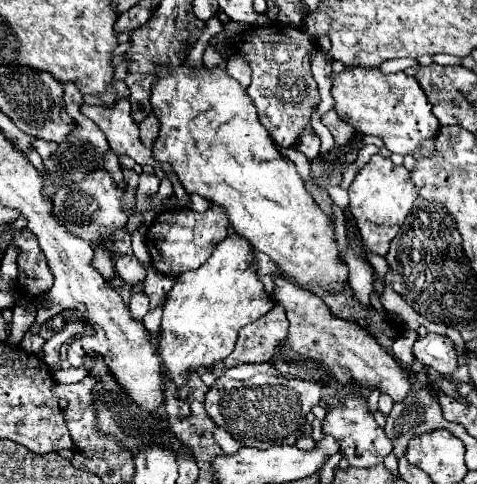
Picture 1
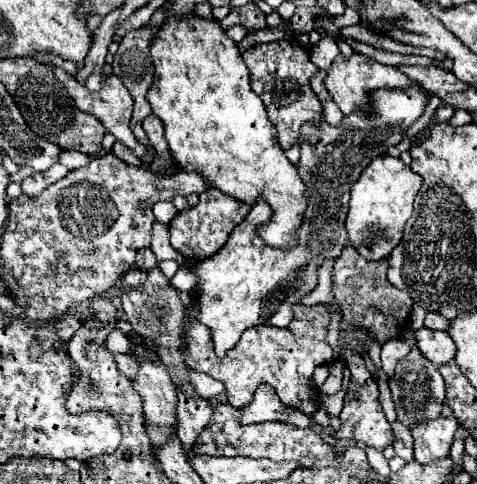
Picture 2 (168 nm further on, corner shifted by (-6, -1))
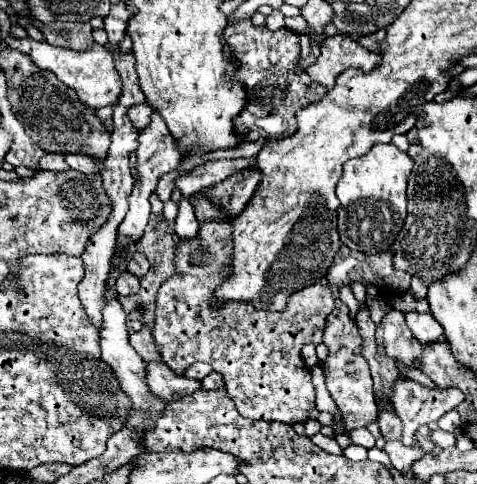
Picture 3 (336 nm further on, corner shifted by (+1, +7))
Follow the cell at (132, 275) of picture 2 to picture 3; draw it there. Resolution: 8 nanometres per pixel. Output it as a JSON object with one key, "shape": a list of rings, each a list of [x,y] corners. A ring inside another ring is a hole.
{"shape":[[[123,272],[123,274],[117,278],[117,282],[115,282],[115,290],[117,290],[117,294],[121,294],[121,296],[135,294],[137,288],[139,288],[139,278],[133,276],[133,274],[129,274],[129,272]]]}

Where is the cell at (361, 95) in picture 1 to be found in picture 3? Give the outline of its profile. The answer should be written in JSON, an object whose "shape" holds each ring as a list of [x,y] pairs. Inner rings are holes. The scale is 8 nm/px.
{"shape":[[[347,34],[327,36],[321,44],[321,54],[315,64],[307,66],[305,72],[311,80],[323,84],[327,90],[333,88],[335,78],[345,68],[361,68],[363,72],[373,70],[381,62],[377,52],[369,52],[355,38]]]}

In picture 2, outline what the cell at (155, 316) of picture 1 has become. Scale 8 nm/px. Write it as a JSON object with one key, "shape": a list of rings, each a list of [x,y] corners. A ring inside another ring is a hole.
{"shape":[[[180,268],[178,272],[176,272],[176,276],[170,280],[170,286],[174,288],[174,290],[180,290],[180,292],[190,292],[192,288],[194,288],[194,282],[196,282],[196,278],[194,278],[194,274],[190,274],[186,268]]]}

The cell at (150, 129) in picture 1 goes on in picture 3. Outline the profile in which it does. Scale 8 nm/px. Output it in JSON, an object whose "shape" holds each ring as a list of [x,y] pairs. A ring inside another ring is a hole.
{"shape":[[[145,102],[143,104],[135,104],[133,108],[129,108],[129,120],[133,122],[133,126],[137,130],[141,130],[141,128],[145,128],[149,124],[149,116],[151,116],[151,108]]]}

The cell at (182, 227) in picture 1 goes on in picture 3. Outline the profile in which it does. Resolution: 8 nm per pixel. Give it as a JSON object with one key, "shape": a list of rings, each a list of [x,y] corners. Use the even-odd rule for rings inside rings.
{"shape":[[[253,166],[229,176],[229,180],[223,180],[221,184],[215,184],[211,188],[193,194],[189,202],[195,208],[199,224],[241,214],[245,204],[257,190],[259,182],[261,182],[261,170]]]}

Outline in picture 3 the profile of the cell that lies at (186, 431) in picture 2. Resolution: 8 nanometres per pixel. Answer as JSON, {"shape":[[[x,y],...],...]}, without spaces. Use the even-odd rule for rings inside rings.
{"shape":[[[145,362],[145,366],[145,382],[149,384],[149,390],[161,396],[165,402],[193,394],[201,388],[199,380],[175,376],[163,362]]]}

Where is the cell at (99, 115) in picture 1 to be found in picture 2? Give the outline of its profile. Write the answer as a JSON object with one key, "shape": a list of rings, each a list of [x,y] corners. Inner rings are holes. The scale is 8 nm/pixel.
{"shape":[[[54,68],[54,74],[56,74],[56,78],[66,86],[68,94],[72,96],[72,100],[76,102],[76,106],[78,106],[80,110],[84,110],[84,112],[96,116],[96,118],[104,124],[104,128],[106,128],[118,142],[122,142],[124,146],[128,146],[138,158],[144,158],[144,156],[148,154],[148,148],[136,140],[136,136],[132,134],[132,130],[130,130],[130,126],[128,126],[128,124],[130,124],[132,104],[134,104],[134,102],[132,102],[132,96],[130,96],[128,88],[120,82],[120,78],[116,78],[116,76],[112,74],[112,76],[104,78],[104,84],[102,84],[102,90],[100,90],[100,92],[88,92],[82,84],[78,84],[78,80],[76,80],[74,76],[70,76],[70,74],[64,72],[62,68]]]}

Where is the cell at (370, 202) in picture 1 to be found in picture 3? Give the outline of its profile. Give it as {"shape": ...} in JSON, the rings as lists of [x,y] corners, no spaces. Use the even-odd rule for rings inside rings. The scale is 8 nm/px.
{"shape":[[[375,144],[365,156],[347,160],[343,164],[341,180],[337,182],[337,198],[341,206],[337,208],[337,226],[341,242],[351,248],[365,254],[379,254],[385,250],[391,250],[393,240],[397,238],[397,232],[401,232],[401,224],[405,224],[407,216],[407,178],[413,170],[413,160],[407,152],[401,152],[393,144]]]}

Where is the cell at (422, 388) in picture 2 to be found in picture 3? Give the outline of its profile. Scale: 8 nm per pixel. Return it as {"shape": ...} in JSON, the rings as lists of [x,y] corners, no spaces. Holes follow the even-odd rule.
{"shape":[[[401,310],[387,312],[375,336],[377,344],[385,346],[385,356],[391,356],[407,366],[413,366],[413,358],[421,354],[421,344],[407,328],[405,314]]]}

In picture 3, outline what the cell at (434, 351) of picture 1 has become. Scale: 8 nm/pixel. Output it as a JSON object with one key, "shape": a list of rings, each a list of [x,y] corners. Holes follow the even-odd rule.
{"shape":[[[409,312],[409,314],[407,314],[407,324],[409,324],[413,336],[417,336],[417,340],[421,340],[421,344],[437,342],[437,340],[443,338],[441,326],[437,324],[437,320],[433,320],[431,314]]]}

